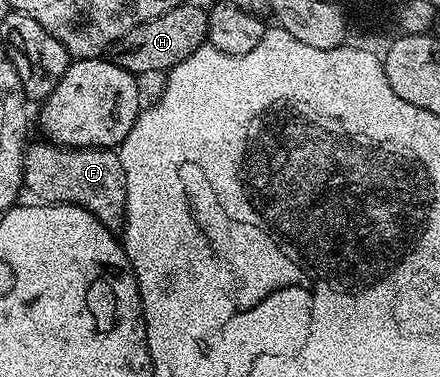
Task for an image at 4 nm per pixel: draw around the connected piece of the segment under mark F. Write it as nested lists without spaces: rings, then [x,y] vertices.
[[[40,140],[41,142],[37,142],[33,145],[31,143],[26,147],[26,150],[24,151],[24,157],[23,157],[23,183],[24,183],[24,189],[29,193],[31,192],[34,196],[32,196],[36,201],[39,201],[40,203],[47,203],[47,204],[75,204],[81,206],[85,210],[89,210],[90,213],[93,214],[95,218],[97,218],[98,221],[100,221],[103,225],[105,225],[107,228],[110,228],[112,230],[120,229],[124,222],[126,221],[125,216],[125,202],[127,201],[127,195],[125,194],[125,172],[124,172],[124,166],[121,165],[121,160],[118,156],[118,153],[114,149],[110,148],[65,148],[62,145],[55,145],[52,144],[50,141],[47,140]]]

